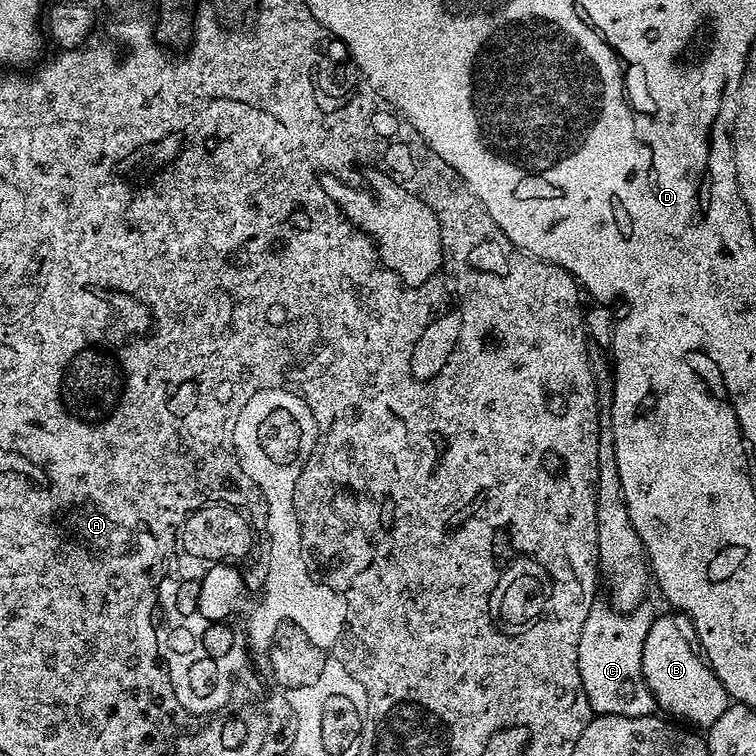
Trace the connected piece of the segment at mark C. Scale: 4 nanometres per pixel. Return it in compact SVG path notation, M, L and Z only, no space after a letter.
M604 602L593 604L586 622L582 622L582 638L578 638L578 674L593 713L601 716L650 716L657 711L654 694L646 686L642 674L642 646L654 612L641 606L633 612L617 612Z

